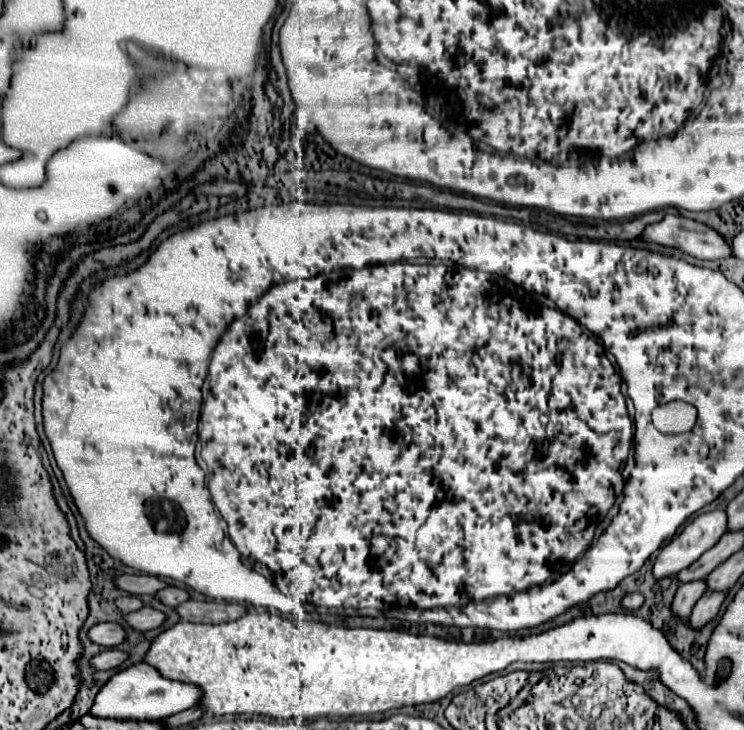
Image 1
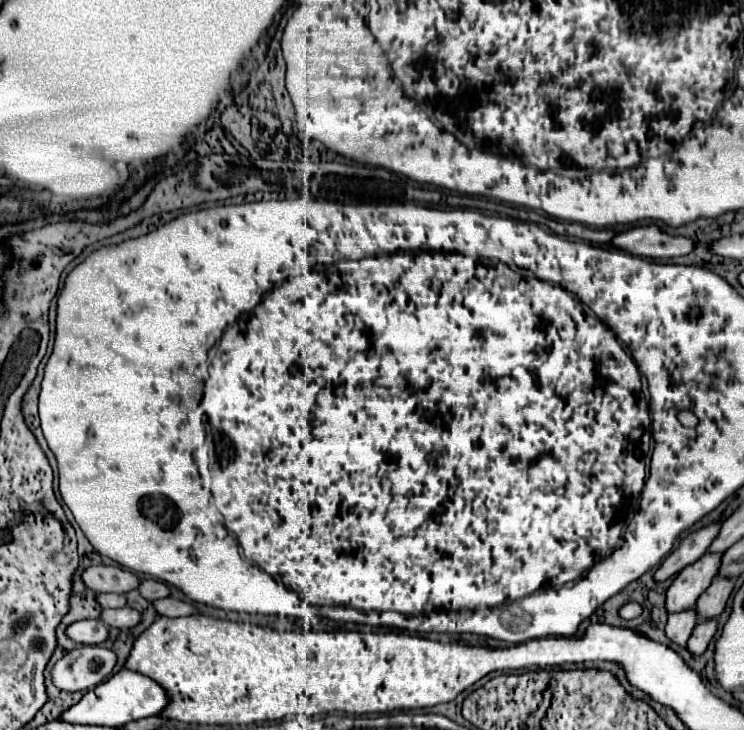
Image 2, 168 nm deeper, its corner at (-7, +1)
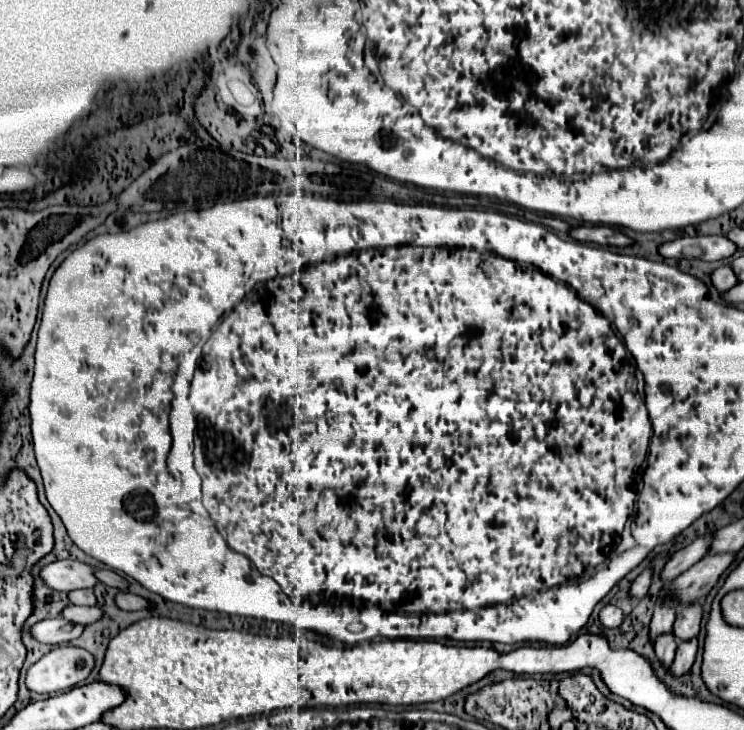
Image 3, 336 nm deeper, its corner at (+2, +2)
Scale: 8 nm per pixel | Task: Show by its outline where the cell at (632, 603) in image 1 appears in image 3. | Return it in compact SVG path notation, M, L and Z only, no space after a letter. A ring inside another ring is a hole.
M607 605L607 607L601 609L599 619L601 619L601 623L603 623L607 629L615 629L615 627L619 627L621 621L623 621L623 611L621 611L619 607L615 607L615 605Z

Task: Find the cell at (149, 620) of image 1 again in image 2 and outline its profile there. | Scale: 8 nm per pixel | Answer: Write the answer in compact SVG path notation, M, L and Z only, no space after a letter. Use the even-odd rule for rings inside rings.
M124 606L124 608L114 608L114 610L102 610L100 620L110 628L126 630L126 628L132 628L140 622L140 614L134 608Z

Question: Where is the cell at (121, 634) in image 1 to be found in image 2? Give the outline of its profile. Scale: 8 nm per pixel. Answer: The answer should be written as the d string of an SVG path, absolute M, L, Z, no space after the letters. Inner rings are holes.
M78 620L66 628L66 636L78 644L102 644L108 638L108 628L102 620Z

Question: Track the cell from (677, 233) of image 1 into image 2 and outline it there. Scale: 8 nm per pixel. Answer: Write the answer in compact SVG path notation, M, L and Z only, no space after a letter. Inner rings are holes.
M654 224L622 230L610 240L610 244L630 254L646 256L646 258L674 258L674 256L686 256L692 252L690 238L664 234Z

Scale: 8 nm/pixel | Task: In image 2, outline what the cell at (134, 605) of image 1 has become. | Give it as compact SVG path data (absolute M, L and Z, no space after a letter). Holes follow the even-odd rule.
M96 594L96 602L102 608L122 608L122 606L126 606L126 598L122 594Z

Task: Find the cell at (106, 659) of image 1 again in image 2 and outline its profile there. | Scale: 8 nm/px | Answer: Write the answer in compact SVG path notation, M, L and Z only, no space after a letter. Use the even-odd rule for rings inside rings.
M80 646L62 656L50 676L56 688L64 692L84 692L100 682L112 672L116 664L116 654L104 646Z

